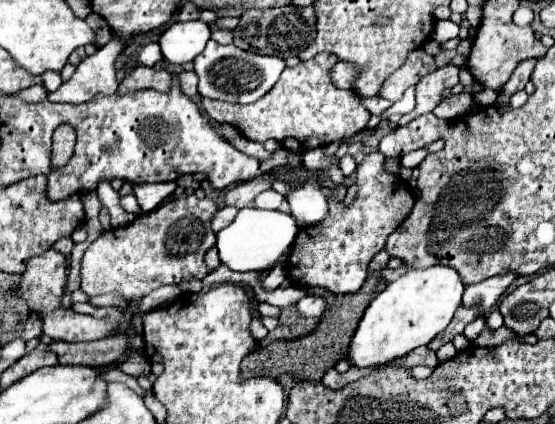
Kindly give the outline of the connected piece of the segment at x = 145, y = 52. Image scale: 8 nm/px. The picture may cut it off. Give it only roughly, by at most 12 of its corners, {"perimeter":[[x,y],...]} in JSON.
{"perimeter":[[154,41],[142,45],[136,59],[152,67],[162,59],[160,45]]}

